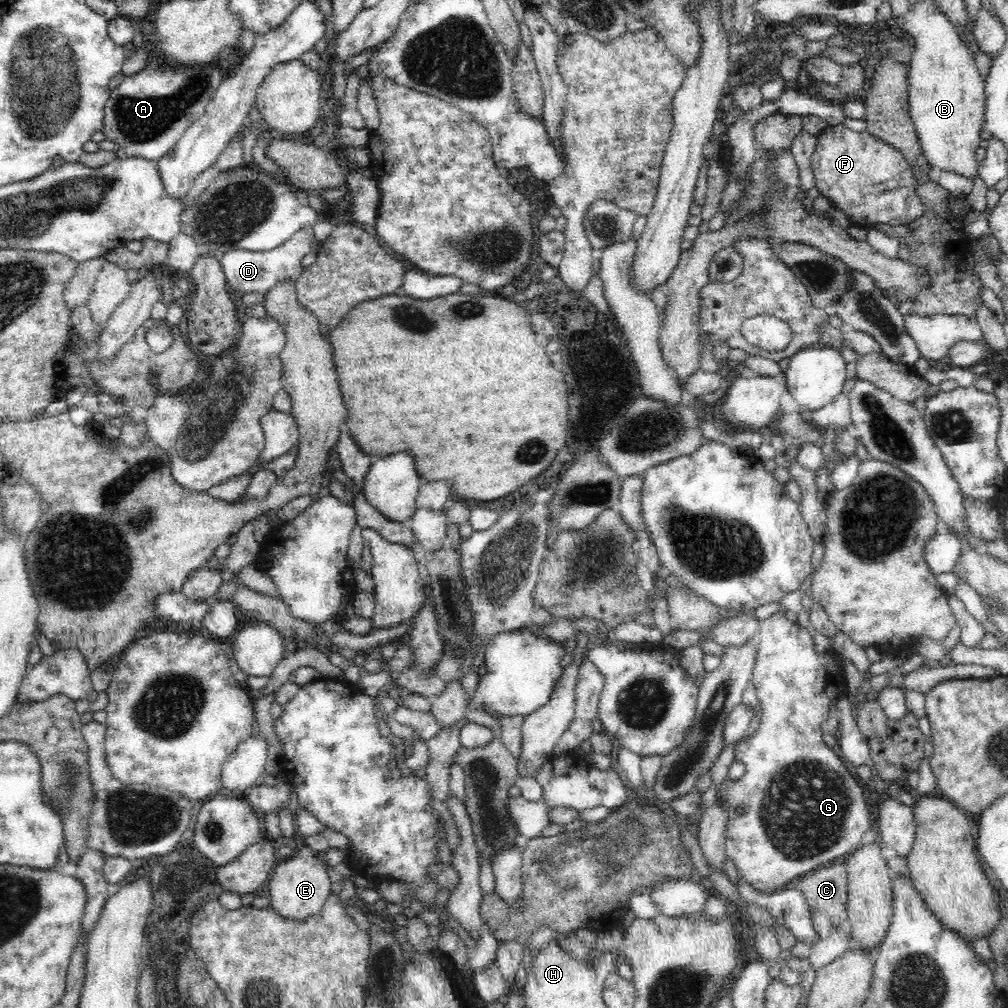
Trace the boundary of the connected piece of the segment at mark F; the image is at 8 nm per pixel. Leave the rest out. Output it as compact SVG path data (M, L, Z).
M844 124L827 126L816 138L816 151L810 160L815 186L832 206L842 209L852 225L898 226L924 214L912 165L898 150L874 138L867 130L856 132Z

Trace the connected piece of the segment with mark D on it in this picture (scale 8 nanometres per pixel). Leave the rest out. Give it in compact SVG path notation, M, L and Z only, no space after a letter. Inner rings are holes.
M304 226L297 230L282 246L270 251L251 251L234 249L225 252L220 262L230 288L242 294L260 292L266 296L282 280L297 280L305 269L302 267L302 258L312 251L312 243L315 241L312 226Z

